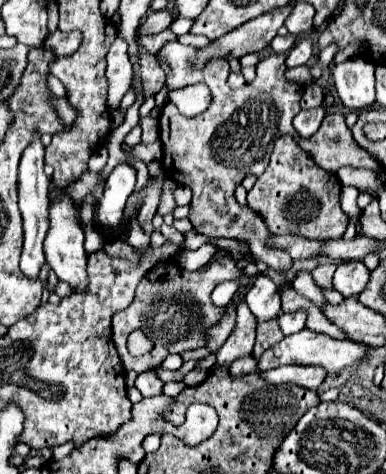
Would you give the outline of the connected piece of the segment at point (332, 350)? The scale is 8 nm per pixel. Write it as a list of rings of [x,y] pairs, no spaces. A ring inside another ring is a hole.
[[[305,328],[305,330],[297,332],[297,334],[285,336],[281,340],[281,344],[275,344],[267,352],[263,352],[263,356],[257,360],[257,368],[261,372],[267,372],[267,370],[279,368],[283,364],[303,364],[303,366],[319,364],[319,366],[327,368],[329,372],[339,372],[343,368],[351,368],[351,366],[355,368],[361,362],[361,358],[365,356],[365,352],[367,352],[367,348],[363,344],[357,344],[357,342],[351,342],[351,340],[335,340],[335,338],[329,338],[325,334],[309,332]]]

